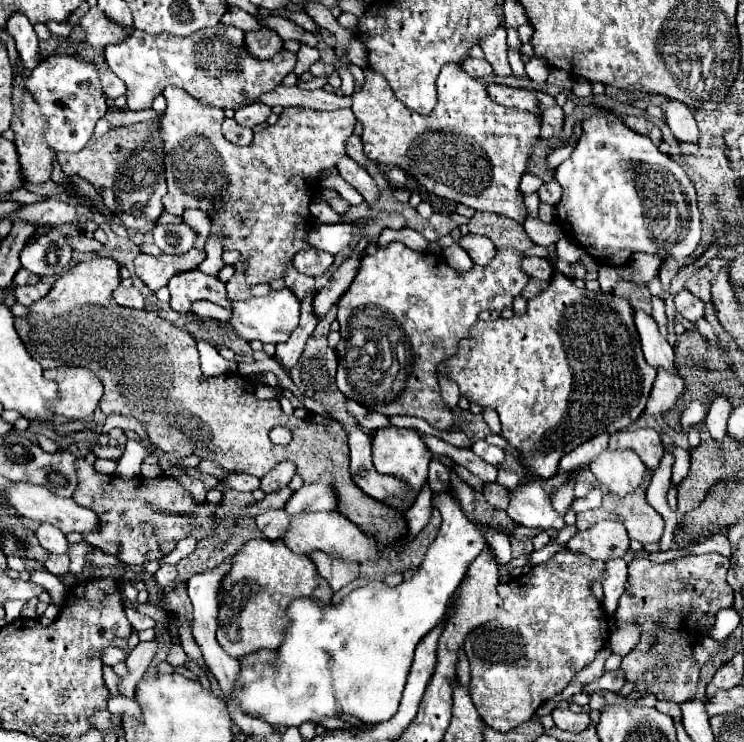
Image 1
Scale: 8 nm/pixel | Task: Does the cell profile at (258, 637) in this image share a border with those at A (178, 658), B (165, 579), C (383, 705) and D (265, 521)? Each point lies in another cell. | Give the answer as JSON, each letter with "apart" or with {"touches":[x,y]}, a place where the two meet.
{"A":"apart","B":"apart","C":{"touches":[288,617]},"D":{"touches":[271,539]}}

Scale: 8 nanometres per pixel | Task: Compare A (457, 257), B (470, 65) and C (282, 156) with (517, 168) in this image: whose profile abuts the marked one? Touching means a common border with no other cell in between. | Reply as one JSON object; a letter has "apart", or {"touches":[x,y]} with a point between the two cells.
{"A":"apart","B":{"touches":[468,73]},"C":{"touches":[353,114]}}

